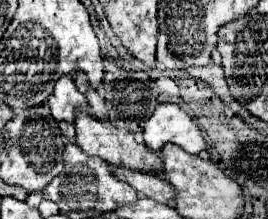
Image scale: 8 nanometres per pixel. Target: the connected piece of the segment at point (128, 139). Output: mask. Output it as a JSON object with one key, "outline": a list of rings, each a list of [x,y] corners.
{"outline":[[[84,112],[76,114],[74,128],[76,128],[76,144],[82,148],[82,152],[86,152],[90,156],[98,156],[112,166],[124,166],[124,168],[130,168],[130,170],[146,172],[146,174],[162,172],[162,158],[156,152],[148,150],[144,144],[138,144],[134,140],[132,132],[118,130],[116,126],[112,126],[108,122],[100,122],[100,120],[84,114]]]}

